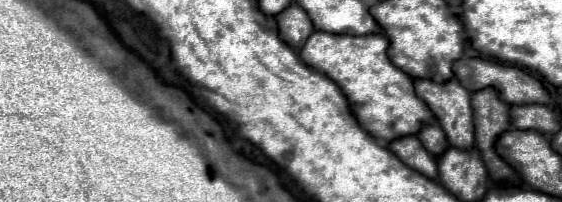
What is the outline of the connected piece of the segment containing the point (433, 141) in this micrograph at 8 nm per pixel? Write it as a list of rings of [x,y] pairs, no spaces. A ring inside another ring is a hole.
[[[441,125],[423,127],[423,131],[419,131],[417,137],[421,139],[423,147],[425,147],[433,157],[439,157],[439,155],[443,155],[443,153],[449,149],[449,141],[447,141],[447,135],[445,135],[445,131],[441,129]]]

